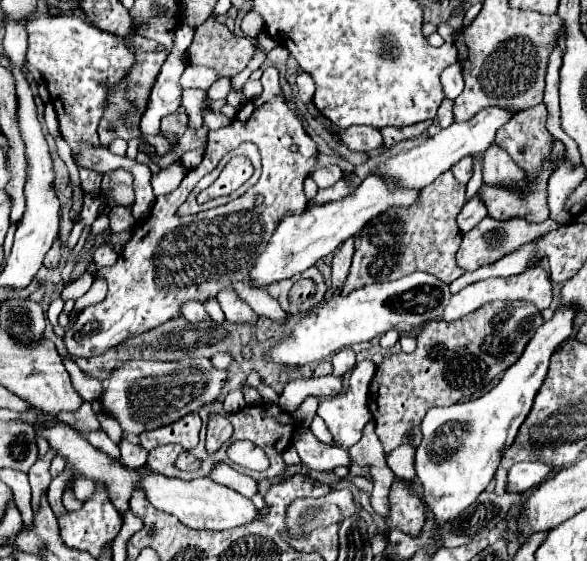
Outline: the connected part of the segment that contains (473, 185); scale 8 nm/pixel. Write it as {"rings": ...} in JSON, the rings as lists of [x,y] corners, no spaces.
{"rings":[[[472,155],[473,158],[473,175],[466,186],[466,196],[472,198],[481,185],[483,184],[482,164],[477,155]]]}

